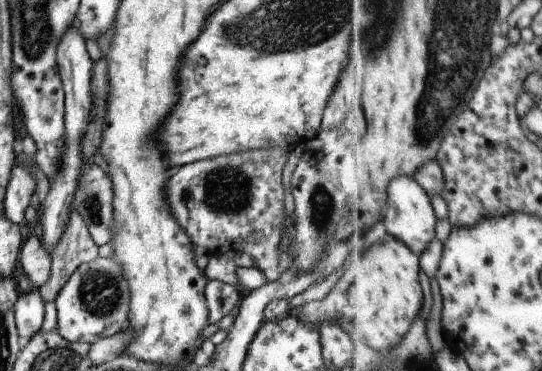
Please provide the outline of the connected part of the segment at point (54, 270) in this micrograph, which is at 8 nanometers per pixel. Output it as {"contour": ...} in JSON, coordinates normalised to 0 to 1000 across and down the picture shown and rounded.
{"contour":[[[137,550],[125,561],[122,609],[114,620],[111,647],[100,658],[90,682],[94,714],[89,755],[68,776],[74,803],[85,814],[96,814],[107,792],[107,782],[129,749],[129,741],[148,712],[166,706],[177,695],[181,671],[162,631],[161,609],[140,571]]]}

